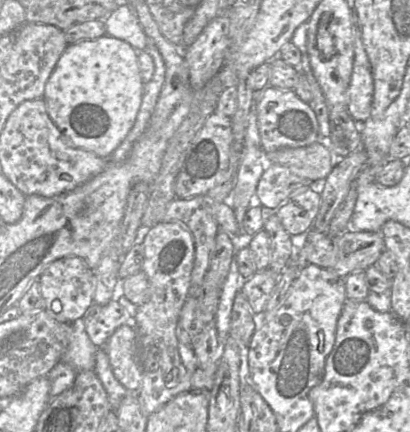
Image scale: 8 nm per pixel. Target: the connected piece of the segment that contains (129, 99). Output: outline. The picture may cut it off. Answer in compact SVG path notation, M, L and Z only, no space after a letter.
M104 35L68 44L46 82L43 100L50 118L72 146L108 159L135 123L143 87L137 50L124 40Z

